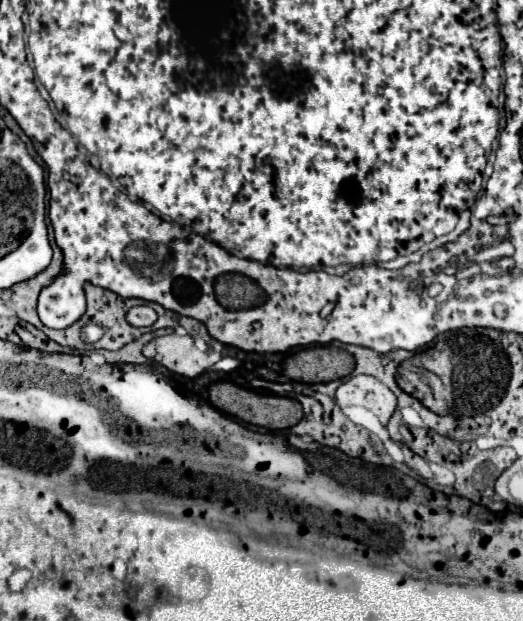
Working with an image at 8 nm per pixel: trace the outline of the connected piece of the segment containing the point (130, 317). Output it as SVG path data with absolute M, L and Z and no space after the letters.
M134 306L126 312L126 320L128 324L140 328L140 326L152 326L156 322L158 314L150 308L150 306Z

